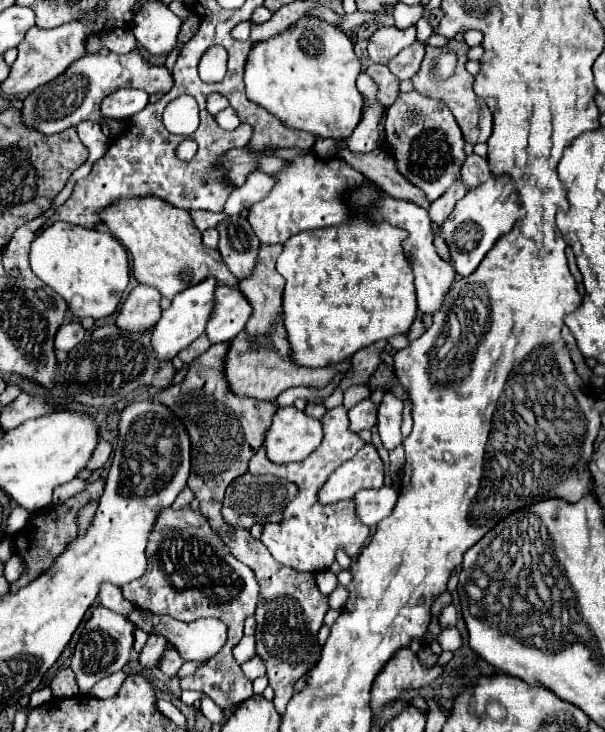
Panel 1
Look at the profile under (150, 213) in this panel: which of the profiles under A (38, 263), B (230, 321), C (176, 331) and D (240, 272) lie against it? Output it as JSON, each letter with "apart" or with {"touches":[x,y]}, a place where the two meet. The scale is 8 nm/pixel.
{"A":{"touches":[120,243]},"B":{"touches":[227,285]},"C":{"touches":[197,283]},"D":{"touches":[226,266]}}

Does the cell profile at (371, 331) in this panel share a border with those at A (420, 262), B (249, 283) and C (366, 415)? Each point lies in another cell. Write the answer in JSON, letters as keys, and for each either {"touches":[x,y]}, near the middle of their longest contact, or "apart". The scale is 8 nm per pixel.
{"A":{"touches":[402,249]},"B":{"touches":[282,277]},"C":"apart"}

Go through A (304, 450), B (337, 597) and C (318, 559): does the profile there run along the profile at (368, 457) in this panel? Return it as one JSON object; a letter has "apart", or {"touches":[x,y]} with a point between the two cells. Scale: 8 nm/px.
{"A":"apart","B":"apart","C":{"touches":[330,476]}}

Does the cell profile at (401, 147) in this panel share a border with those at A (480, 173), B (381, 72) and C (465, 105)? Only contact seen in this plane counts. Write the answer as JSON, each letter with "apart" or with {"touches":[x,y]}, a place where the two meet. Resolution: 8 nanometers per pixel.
{"A":{"touches":[461,166]},"B":{"touches":[395,102]},"C":{"touches":[448,109]}}

